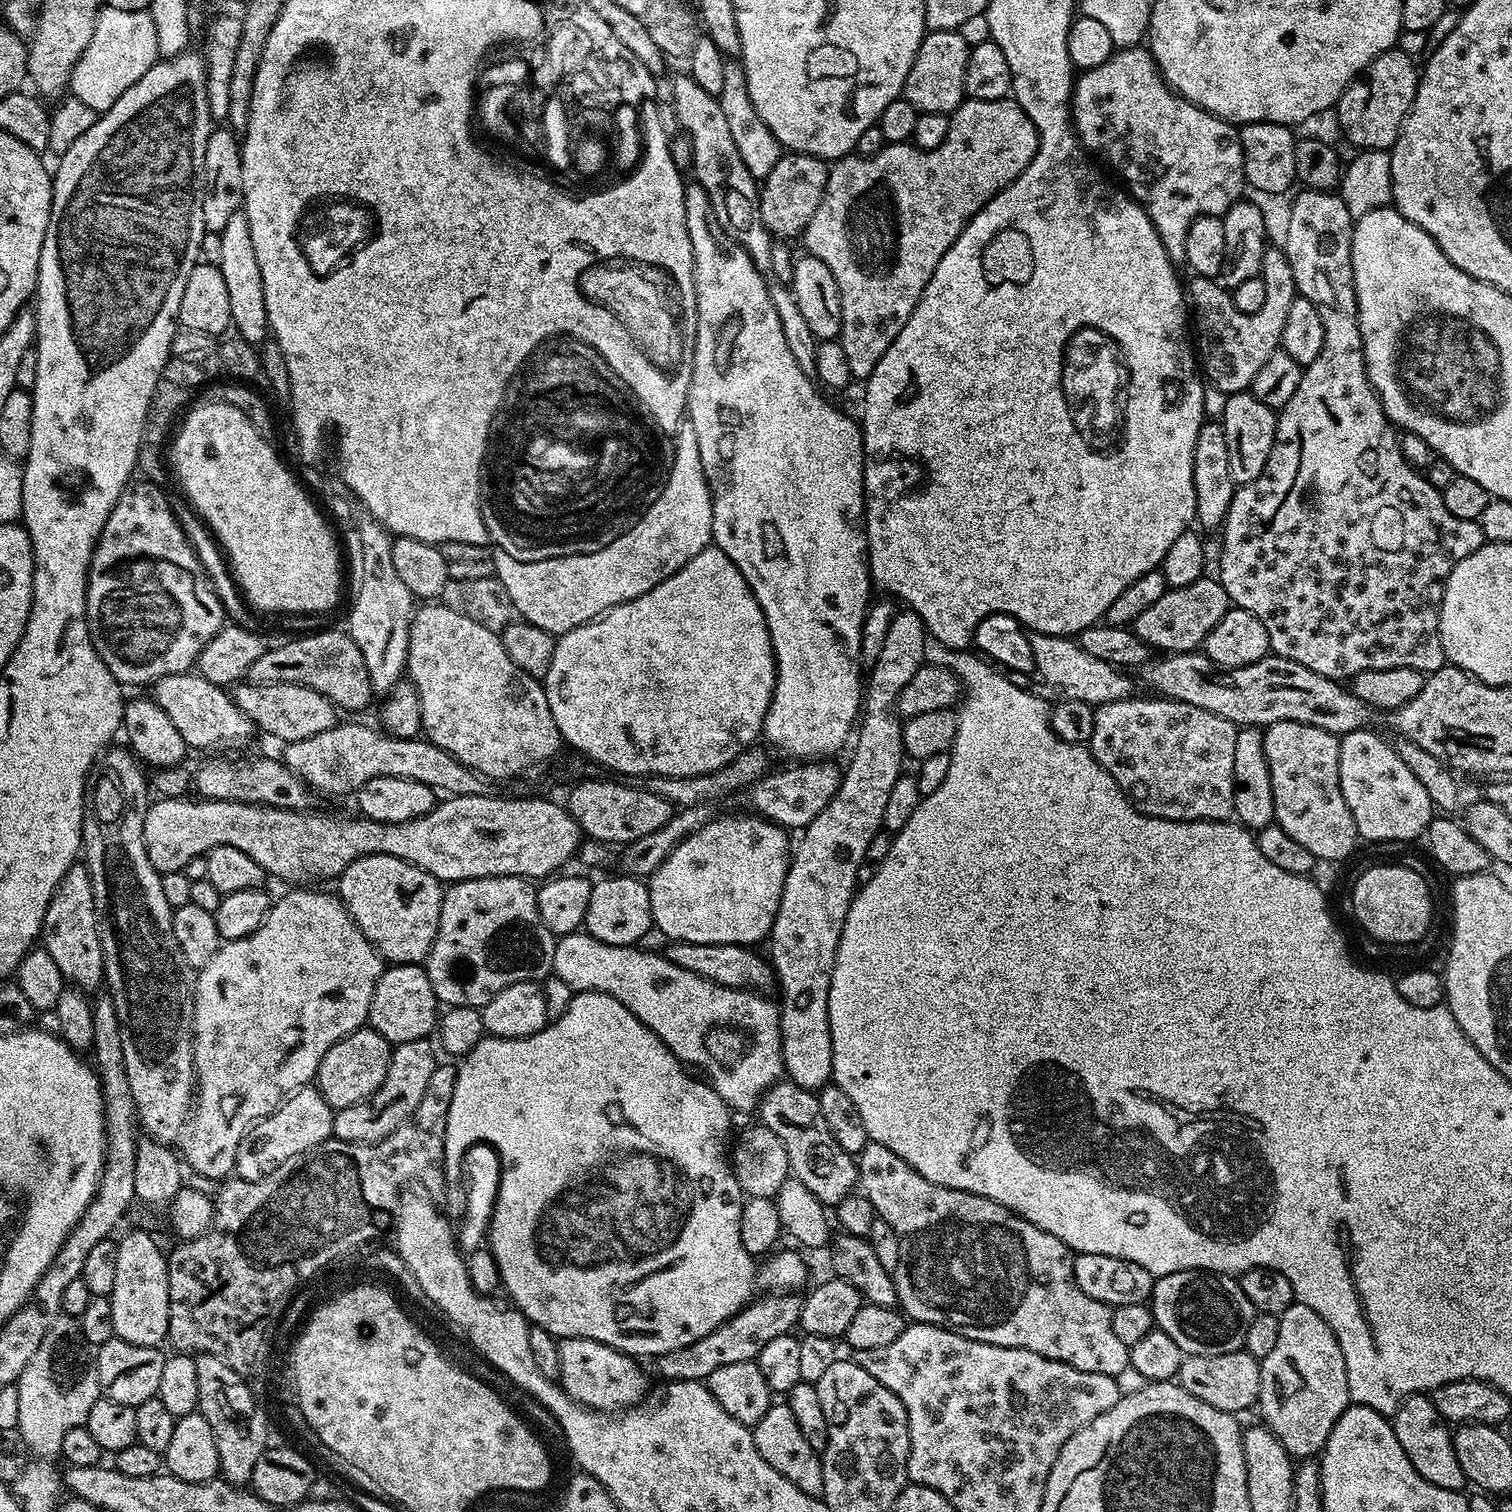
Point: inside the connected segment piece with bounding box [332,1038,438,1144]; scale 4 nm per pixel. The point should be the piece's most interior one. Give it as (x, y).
(367, 1122)

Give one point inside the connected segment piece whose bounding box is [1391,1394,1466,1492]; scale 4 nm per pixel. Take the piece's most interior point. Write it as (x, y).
(1427, 1438)

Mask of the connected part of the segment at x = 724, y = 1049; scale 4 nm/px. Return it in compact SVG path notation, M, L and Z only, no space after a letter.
M586 930L579 932L571 932L565 936L559 937L554 946L554 962L552 970L555 976L562 978L562 982L566 982L566 986L572 988L573 993L577 992L605 992L614 998L618 998L618 1002L622 1002L622 1006L626 1006L626 1010L630 1010L630 1014L637 1016L646 1027L658 1034L658 1038L670 1051L676 1055L677 1061L683 1062L685 1065L692 1066L697 1064L702 1071L705 1072L707 1079L712 1085L717 1094L719 1094L726 1103L729 1109L755 1109L759 1105L761 1096L781 1079L784 1072L784 1059L780 1053L780 1009L775 999L767 1000L767 995L761 994L755 990L745 990L743 988L727 988L721 984L715 984L713 980L702 978L698 974L694 974L690 970L682 970L678 966L674 966L668 960L665 960L663 955L652 952L639 952L641 949L636 946L610 946L606 942L598 942L598 938L594 938Z

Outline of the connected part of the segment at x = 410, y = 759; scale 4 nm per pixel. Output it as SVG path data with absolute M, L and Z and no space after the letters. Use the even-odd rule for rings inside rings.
M337 722L330 730L314 734L314 738L287 741L283 745L284 765L309 788L317 793L325 792L328 796L351 797L360 791L363 784L370 782L370 778L379 776L410 778L414 782L429 784L441 793L444 791L448 796L482 796L489 791L489 781L482 773L475 772L426 738L403 740L373 728L367 728L364 724Z

